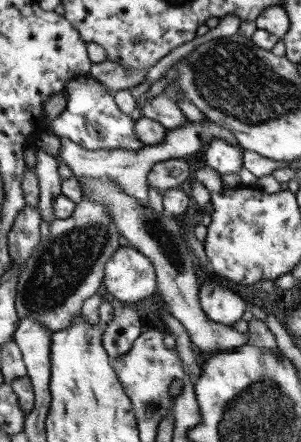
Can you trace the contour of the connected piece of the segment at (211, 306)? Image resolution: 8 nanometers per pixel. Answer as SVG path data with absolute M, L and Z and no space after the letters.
M212 279L200 286L199 296L208 317L227 326L238 323L248 307L236 290Z

